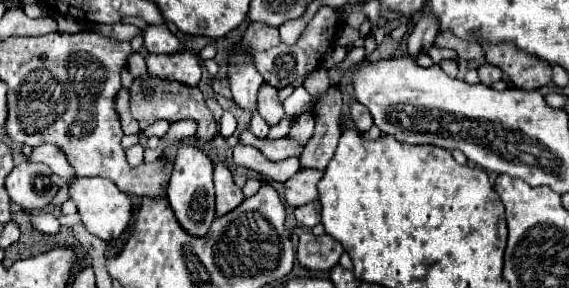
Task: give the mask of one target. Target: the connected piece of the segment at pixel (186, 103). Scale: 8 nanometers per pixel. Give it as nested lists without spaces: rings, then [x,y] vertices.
[[[145,73],[139,79],[133,79],[129,91],[129,111],[131,115],[137,119],[139,129],[145,131],[149,125],[167,119],[167,121],[177,121],[177,119],[195,119],[199,123],[197,129],[197,137],[201,141],[211,139],[213,135],[217,135],[217,121],[213,119],[211,111],[205,105],[205,99],[199,91],[199,87],[187,87],[179,81],[169,81],[169,79],[159,79],[153,77],[149,73]]]

